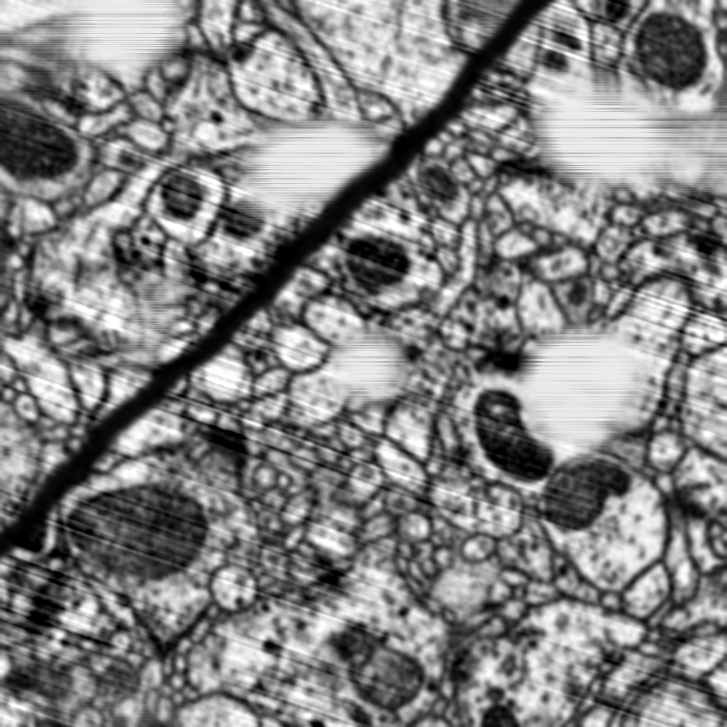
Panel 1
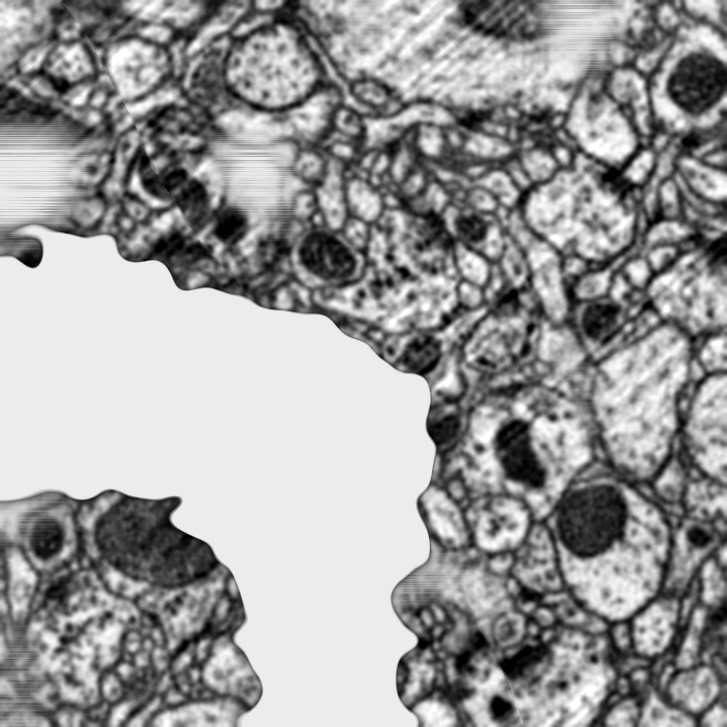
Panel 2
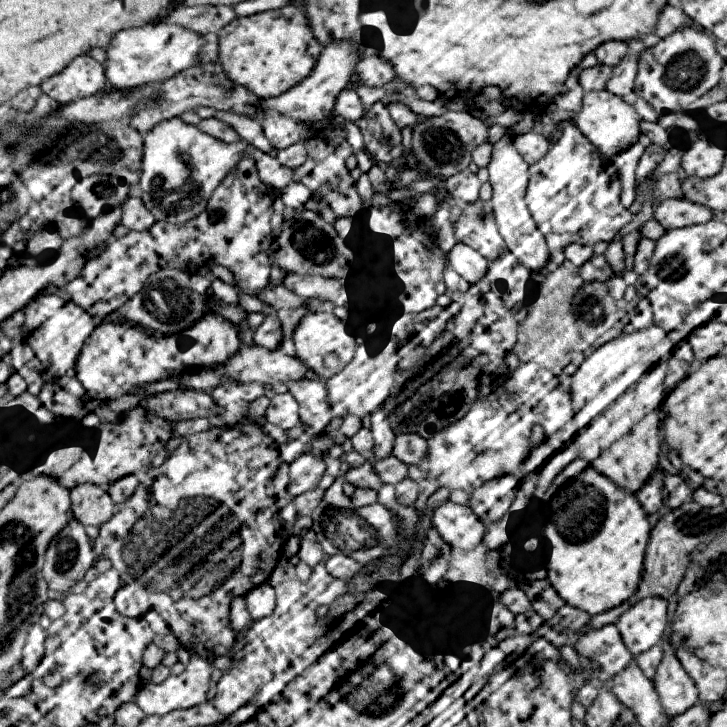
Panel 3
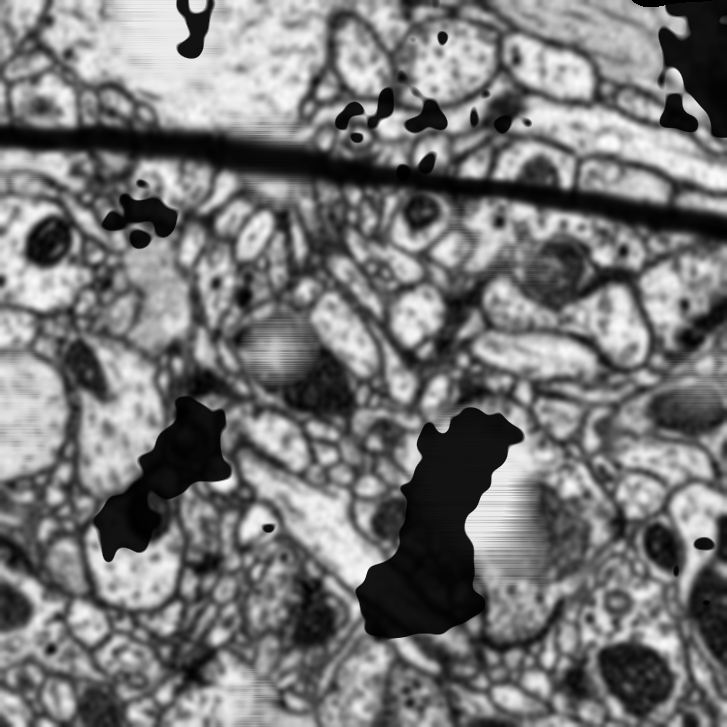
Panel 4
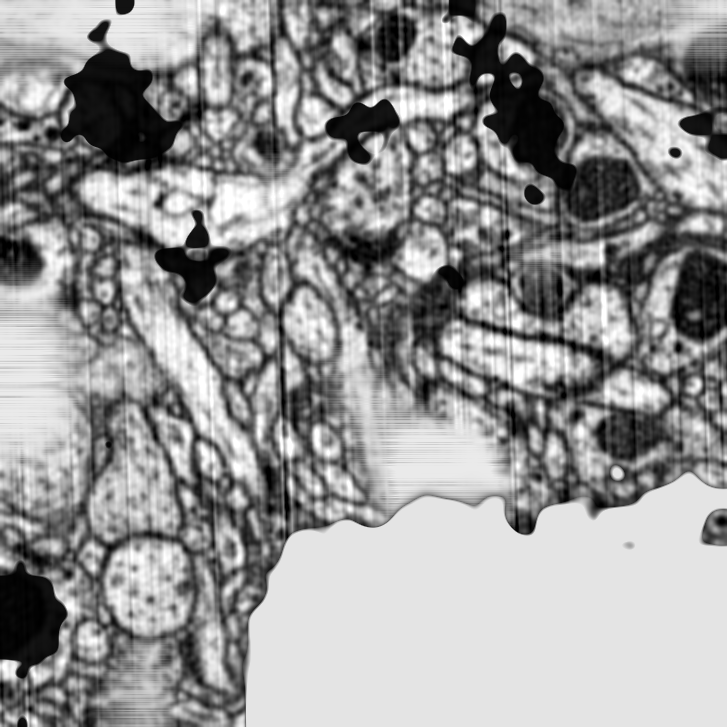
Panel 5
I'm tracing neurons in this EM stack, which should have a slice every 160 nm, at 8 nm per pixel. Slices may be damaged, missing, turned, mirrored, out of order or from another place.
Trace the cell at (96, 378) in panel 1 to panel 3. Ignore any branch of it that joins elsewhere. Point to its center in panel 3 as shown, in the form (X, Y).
(56, 330)

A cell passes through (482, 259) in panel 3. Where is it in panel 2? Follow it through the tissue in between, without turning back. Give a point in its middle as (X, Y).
(476, 269)

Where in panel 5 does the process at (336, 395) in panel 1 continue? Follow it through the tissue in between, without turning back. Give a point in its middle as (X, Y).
(307, 322)

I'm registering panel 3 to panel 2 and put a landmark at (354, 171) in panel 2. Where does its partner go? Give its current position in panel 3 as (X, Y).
(344, 156)

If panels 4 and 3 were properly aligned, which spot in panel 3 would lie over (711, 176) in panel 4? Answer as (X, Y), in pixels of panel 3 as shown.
(11, 142)

